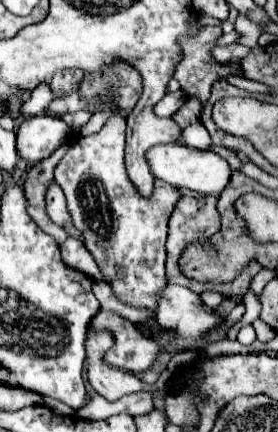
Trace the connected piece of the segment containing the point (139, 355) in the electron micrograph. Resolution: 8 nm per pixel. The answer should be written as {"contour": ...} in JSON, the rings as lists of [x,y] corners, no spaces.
{"contour":[[[101,310],[91,322],[91,330],[109,332],[115,338],[115,346],[105,353],[104,360],[121,370],[143,372],[165,352],[165,346],[145,336],[133,322],[121,318],[117,312]]]}

